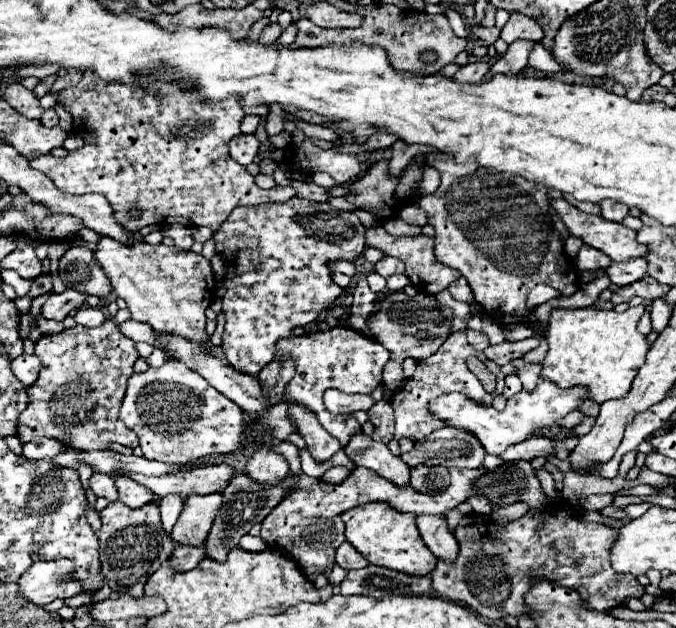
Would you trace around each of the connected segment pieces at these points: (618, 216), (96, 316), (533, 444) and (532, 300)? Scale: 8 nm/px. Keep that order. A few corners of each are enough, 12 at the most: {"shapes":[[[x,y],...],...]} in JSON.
{"shapes":[[[601,201],[601,215],[619,221],[629,213],[619,201]],[[81,307],[75,321],[83,327],[97,327],[105,321],[101,309]],[[529,437],[507,447],[503,461],[531,461],[553,451],[553,439]],[[549,285],[531,289],[527,305],[541,305],[559,293]]]}

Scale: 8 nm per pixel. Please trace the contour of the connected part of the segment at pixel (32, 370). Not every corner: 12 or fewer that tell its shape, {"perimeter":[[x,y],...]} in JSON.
{"perimeter":[[27,355],[11,361],[15,377],[25,387],[39,377],[41,361]]}

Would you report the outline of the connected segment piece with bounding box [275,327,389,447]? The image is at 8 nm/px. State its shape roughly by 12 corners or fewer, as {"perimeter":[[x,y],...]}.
{"perimeter":[[351,327],[281,339],[297,373],[285,401],[345,447],[363,431],[323,393],[373,393],[389,351]]}

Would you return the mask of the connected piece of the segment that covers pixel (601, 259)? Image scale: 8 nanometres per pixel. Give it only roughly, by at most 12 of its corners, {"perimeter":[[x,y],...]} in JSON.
{"perimeter":[[589,245],[577,255],[579,271],[607,269],[611,259]]}

